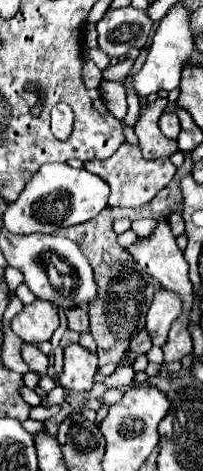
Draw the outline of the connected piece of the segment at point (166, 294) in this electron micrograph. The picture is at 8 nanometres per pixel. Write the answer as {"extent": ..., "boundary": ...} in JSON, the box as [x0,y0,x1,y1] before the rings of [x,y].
{"extent":[146,286,182,346],"boundary":[[[164,286],[158,288],[154,292],[154,302],[150,304],[150,310],[146,316],[146,328],[152,336],[154,346],[164,346],[164,340],[168,336],[172,322],[180,314],[182,314],[182,298]]]}

